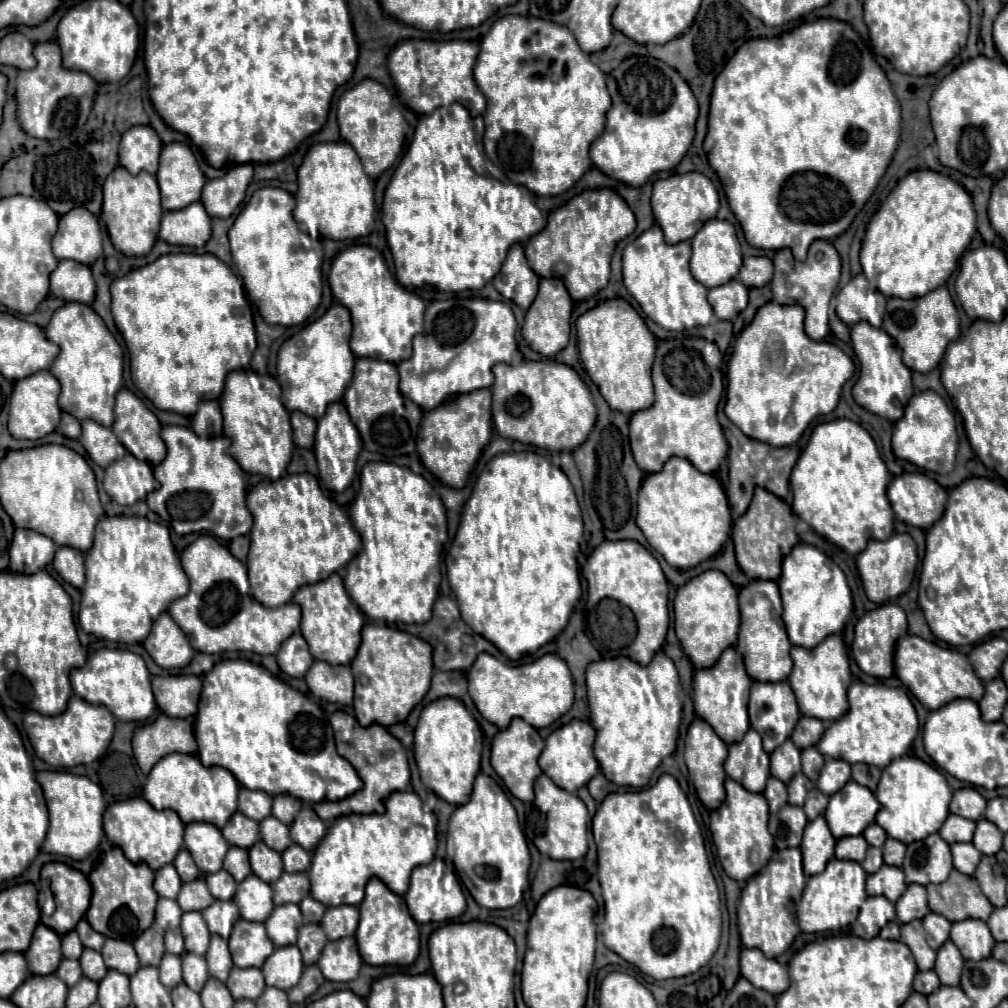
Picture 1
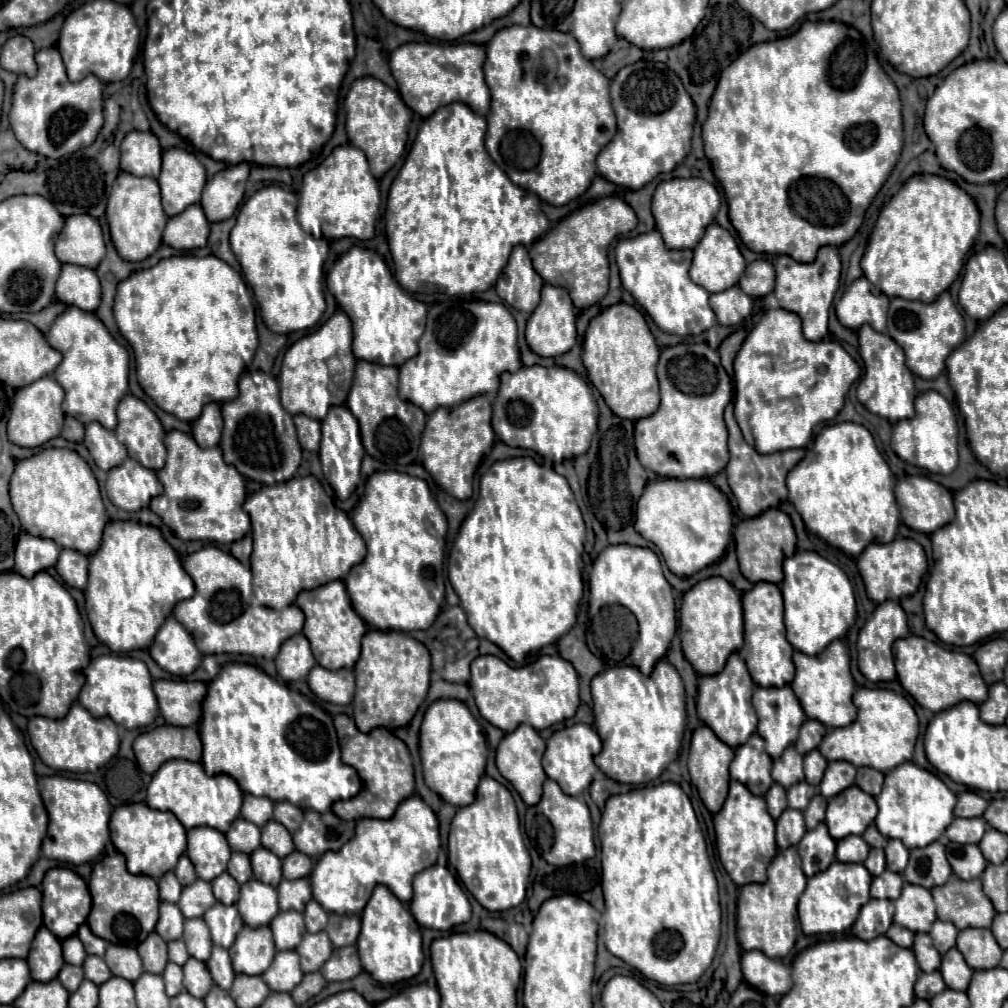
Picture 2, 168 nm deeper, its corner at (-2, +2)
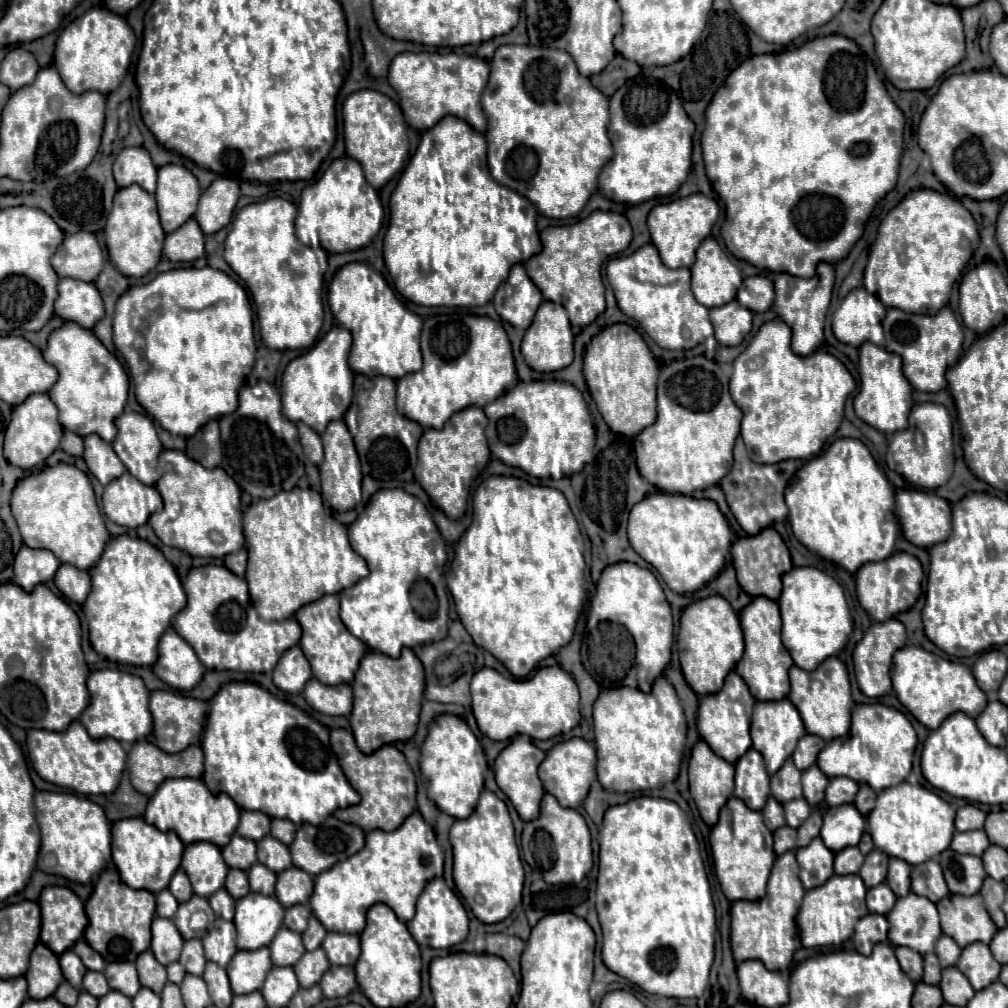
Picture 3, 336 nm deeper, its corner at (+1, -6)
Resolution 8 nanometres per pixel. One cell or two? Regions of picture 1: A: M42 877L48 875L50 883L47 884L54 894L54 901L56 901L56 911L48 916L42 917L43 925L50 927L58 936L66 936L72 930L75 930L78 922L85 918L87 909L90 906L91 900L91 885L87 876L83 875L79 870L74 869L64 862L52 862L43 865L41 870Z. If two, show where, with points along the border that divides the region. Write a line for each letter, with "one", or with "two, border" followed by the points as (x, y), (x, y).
A: one

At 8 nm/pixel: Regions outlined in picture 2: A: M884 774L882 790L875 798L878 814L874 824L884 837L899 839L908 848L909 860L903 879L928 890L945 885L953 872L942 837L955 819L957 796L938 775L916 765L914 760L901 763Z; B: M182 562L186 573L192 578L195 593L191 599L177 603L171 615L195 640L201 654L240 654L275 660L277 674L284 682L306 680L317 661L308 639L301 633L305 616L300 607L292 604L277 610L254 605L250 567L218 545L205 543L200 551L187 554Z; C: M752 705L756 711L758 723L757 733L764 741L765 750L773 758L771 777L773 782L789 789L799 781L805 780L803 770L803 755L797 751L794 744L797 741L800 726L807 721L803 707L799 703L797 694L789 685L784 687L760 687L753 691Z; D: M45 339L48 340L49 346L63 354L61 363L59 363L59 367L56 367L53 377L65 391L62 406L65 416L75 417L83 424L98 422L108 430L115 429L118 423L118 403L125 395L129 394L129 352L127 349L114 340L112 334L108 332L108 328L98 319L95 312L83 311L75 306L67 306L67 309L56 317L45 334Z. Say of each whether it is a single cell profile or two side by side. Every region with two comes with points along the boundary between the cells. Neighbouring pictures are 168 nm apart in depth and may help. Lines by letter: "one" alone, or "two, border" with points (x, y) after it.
A: two, border (941, 839), (939, 838), (925, 846), (909, 850)
B: two, border (300, 632), (290, 636), (280, 646), (274, 657), (275, 659)
C: two, border (793, 745), (790, 744), (778, 757), (773, 758)
D: one

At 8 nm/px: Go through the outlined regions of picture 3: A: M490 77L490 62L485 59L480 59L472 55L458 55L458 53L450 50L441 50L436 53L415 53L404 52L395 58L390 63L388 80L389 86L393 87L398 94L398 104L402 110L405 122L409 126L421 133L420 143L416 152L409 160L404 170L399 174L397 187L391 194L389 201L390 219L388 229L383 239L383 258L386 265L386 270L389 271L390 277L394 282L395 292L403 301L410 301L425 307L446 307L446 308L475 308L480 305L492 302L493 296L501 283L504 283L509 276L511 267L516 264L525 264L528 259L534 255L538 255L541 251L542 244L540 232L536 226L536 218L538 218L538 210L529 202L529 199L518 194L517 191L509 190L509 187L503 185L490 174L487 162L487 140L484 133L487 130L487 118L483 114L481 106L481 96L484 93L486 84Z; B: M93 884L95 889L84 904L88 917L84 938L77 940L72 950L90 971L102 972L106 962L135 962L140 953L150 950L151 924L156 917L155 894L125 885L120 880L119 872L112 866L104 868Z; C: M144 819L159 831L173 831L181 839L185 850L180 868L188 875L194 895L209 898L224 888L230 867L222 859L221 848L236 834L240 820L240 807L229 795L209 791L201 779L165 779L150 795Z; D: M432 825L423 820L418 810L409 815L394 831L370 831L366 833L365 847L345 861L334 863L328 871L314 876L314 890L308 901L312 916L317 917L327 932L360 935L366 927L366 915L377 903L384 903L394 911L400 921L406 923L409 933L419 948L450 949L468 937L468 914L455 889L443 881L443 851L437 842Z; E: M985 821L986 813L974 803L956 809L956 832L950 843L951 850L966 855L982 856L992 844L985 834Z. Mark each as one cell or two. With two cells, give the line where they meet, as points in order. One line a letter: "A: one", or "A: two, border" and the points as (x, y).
A: two, border (421, 133), (443, 116), (450, 114), (463, 119), (483, 134)
B: two, border (83, 940), (95, 950), (105, 962)
C: two, border (185, 846), (190, 842), (207, 841), (216, 844), (220, 848)
D: two, border (441, 878), (432, 878), (424, 886), (415, 901), (414, 914), (406, 923)
E: two, border (983, 830), (978, 828), (956, 831)

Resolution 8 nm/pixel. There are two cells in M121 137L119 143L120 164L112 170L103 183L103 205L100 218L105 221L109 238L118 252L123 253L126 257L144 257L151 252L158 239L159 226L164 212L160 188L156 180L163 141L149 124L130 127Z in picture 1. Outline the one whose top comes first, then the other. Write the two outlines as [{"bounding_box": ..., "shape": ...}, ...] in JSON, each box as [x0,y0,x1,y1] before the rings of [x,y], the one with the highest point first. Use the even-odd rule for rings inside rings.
[{"bounding_box":[119,125,163,175],"shape":[[[150,125],[130,127],[121,136],[119,145],[120,166],[133,175],[148,172],[155,175],[163,149],[163,141]]]},{"bounding_box":[101,165,163,257],"shape":[[[117,165],[103,183],[101,216],[114,248],[126,257],[144,257],[151,252],[158,239],[163,217],[160,188],[155,175],[141,172],[133,175]]]}]

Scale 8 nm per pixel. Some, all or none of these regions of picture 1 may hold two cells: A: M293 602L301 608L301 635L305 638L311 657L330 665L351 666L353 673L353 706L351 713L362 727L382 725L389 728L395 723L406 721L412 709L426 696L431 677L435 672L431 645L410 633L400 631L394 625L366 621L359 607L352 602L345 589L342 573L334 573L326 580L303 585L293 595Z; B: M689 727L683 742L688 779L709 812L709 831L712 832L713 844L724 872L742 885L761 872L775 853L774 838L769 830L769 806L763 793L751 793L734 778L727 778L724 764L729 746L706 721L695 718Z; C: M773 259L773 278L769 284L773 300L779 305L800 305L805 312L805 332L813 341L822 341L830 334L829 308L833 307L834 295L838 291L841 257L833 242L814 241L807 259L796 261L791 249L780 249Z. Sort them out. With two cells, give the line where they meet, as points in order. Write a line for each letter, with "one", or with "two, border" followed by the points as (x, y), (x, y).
A: two, border (366, 621), (362, 625), (360, 644), (354, 658), (350, 662), (351, 665)
B: two, border (727, 778), (724, 781), (725, 796), (721, 804), (717, 808), (708, 811)
C: one

